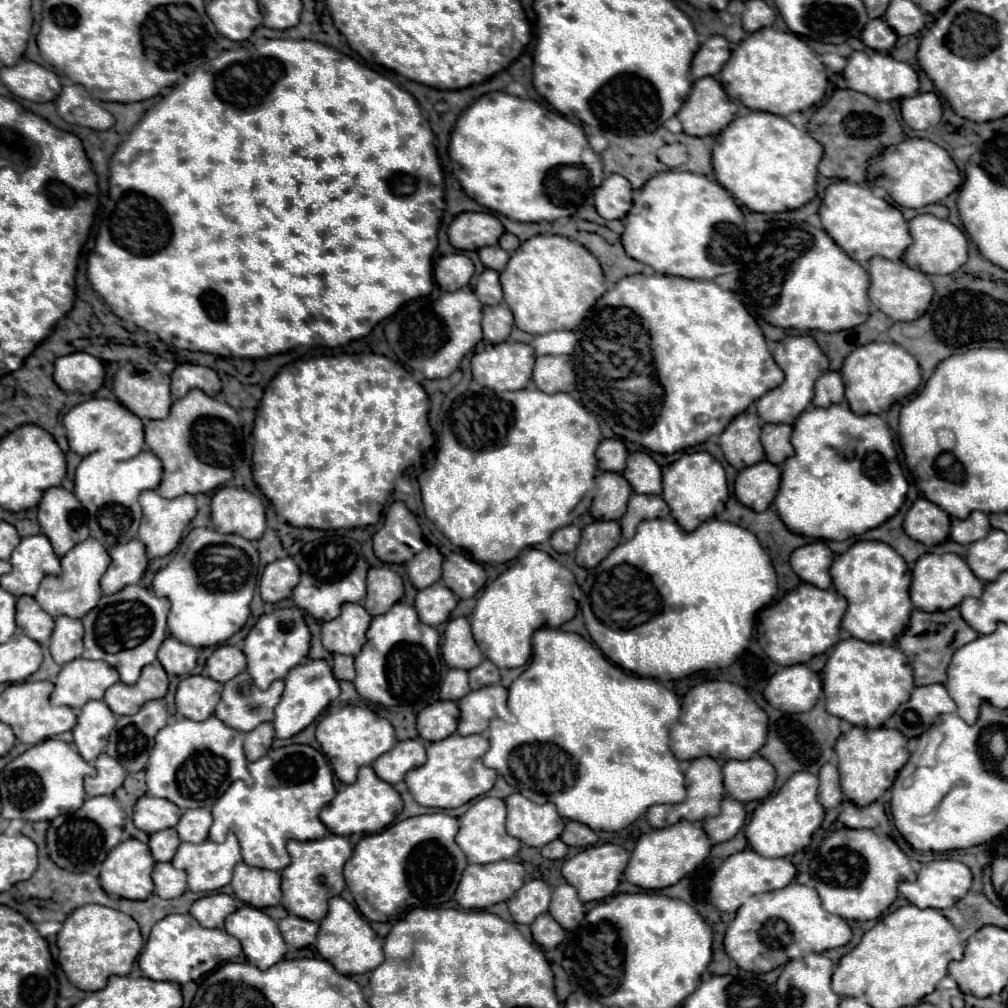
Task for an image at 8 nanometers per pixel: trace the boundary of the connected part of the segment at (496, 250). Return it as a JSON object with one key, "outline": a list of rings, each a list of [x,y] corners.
{"outline":[[[485,246],[485,248],[479,248],[479,258],[485,268],[501,272],[509,262],[509,252],[505,252],[499,246]]]}

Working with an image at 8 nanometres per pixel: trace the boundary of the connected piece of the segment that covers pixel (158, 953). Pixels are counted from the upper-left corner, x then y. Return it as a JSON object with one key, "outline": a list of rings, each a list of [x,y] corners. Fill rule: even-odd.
{"outline":[[[169,914],[153,926],[149,940],[141,950],[139,968],[151,980],[187,984],[201,978],[203,974],[209,974],[219,964],[235,960],[239,956],[241,956],[239,940],[231,938],[225,930],[203,928],[191,914]]]}

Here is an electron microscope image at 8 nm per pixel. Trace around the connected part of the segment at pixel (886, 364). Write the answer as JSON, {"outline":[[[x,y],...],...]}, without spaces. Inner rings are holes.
{"outline":[[[869,342],[857,346],[843,362],[841,378],[845,382],[845,398],[855,414],[883,414],[897,400],[909,396],[921,384],[917,360],[895,342]]]}

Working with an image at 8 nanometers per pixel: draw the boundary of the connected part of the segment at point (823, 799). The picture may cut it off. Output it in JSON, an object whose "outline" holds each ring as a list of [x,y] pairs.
{"outline":[[[825,764],[819,772],[819,804],[823,808],[837,808],[843,802],[843,792],[839,784],[839,772],[835,764]]]}

